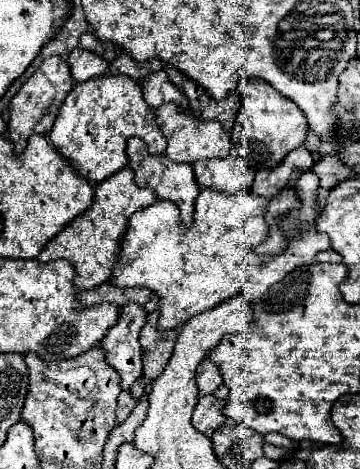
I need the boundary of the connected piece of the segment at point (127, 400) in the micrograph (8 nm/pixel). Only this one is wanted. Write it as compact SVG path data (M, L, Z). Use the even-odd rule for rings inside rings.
M122 391L118 395L118 411L116 411L116 425L120 425L130 413L132 409L138 405L138 399L132 397L132 391Z

